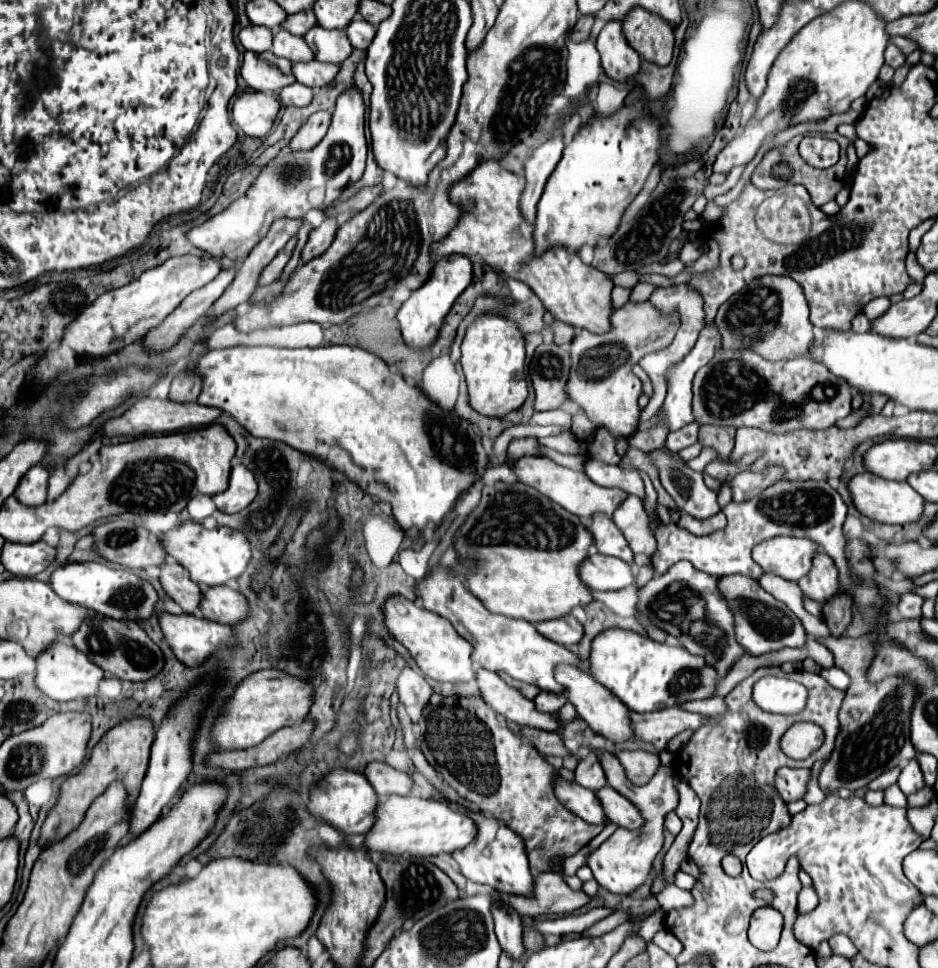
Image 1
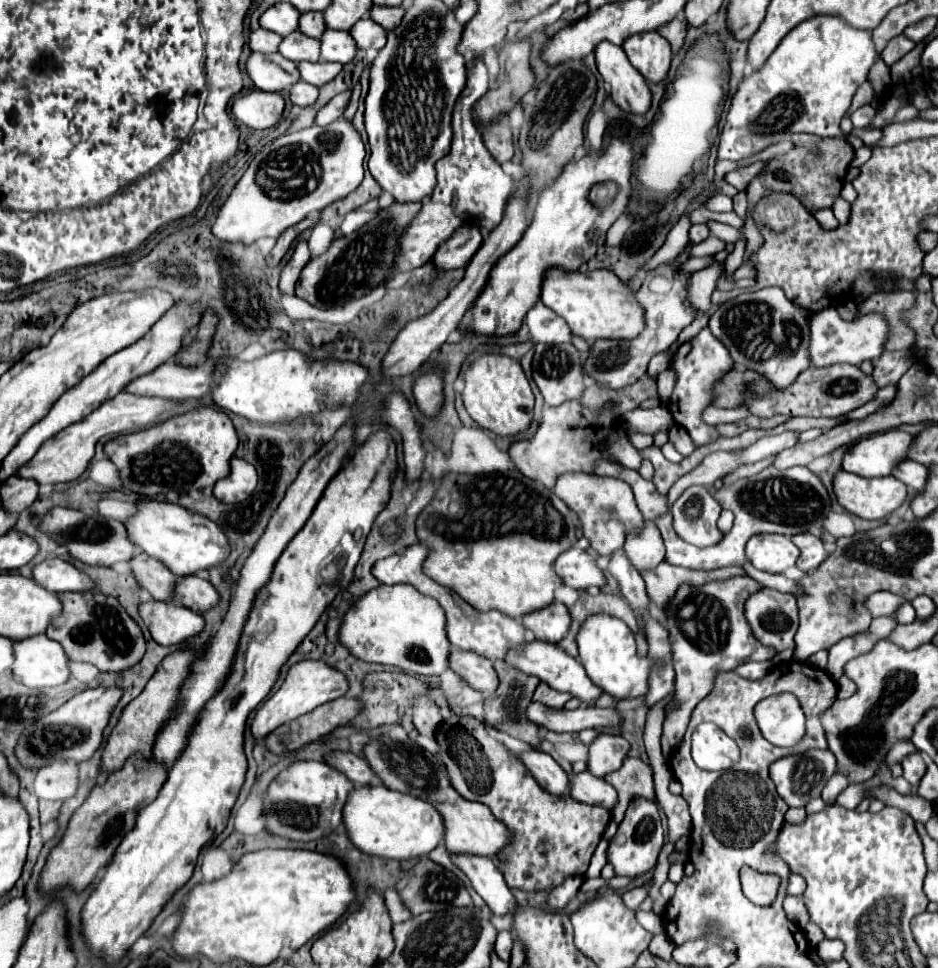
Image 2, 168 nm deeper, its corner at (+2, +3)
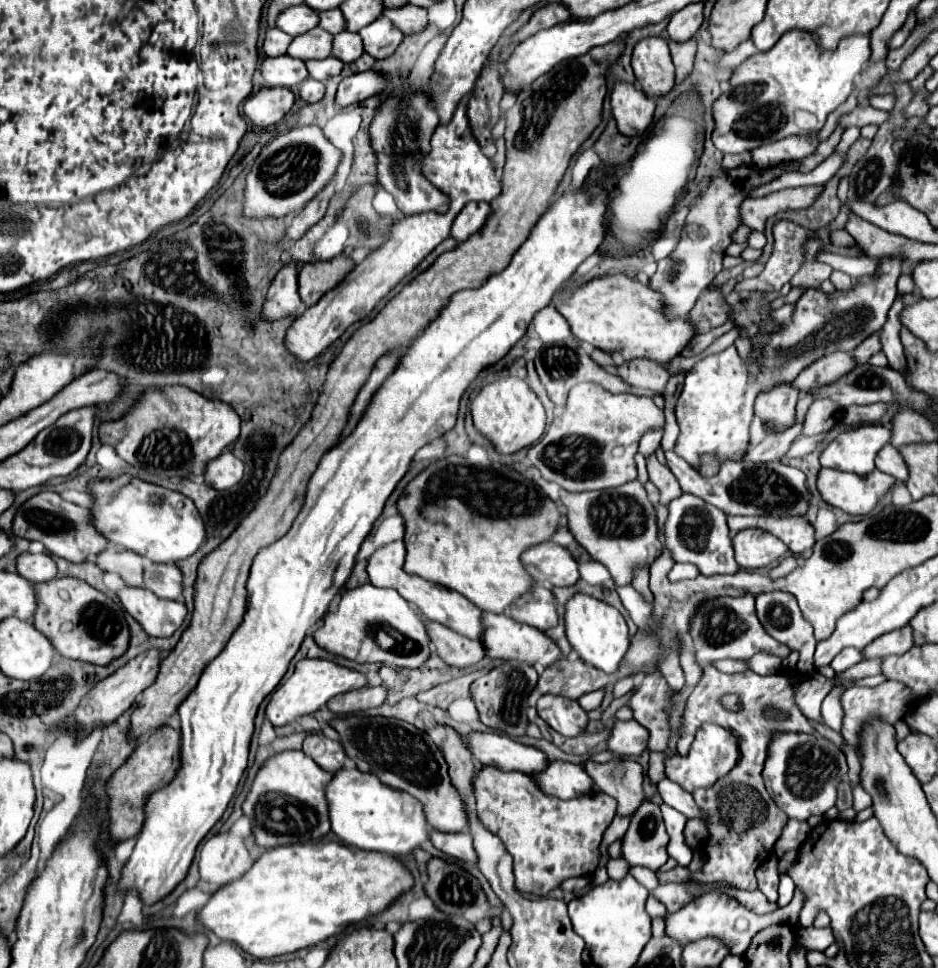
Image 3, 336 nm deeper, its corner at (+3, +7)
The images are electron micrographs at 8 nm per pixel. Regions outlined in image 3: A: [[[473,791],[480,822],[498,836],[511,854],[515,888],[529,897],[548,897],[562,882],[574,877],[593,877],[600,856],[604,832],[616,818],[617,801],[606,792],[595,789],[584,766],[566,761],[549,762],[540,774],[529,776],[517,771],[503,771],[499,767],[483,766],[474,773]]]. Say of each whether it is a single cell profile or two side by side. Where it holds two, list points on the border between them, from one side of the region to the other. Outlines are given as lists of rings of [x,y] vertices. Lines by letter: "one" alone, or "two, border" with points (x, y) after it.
A: two, border (532, 776), (532, 779), (544, 792), (563, 799), (578, 797), (595, 789)

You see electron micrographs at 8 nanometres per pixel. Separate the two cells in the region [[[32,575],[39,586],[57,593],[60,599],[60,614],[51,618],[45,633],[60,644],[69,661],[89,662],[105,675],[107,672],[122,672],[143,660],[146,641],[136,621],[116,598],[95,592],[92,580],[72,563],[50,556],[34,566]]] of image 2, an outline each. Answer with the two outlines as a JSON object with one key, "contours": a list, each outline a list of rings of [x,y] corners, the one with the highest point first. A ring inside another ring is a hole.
{"contours":[[[[50,556],[32,570],[33,580],[54,593],[80,592],[86,588],[93,589],[92,580],[72,563]]],[[[89,588],[80,592],[59,592],[57,596],[61,611],[51,618],[45,633],[60,644],[69,661],[89,662],[105,675],[107,672],[122,672],[143,660],[146,650],[143,633],[116,598]]]]}

